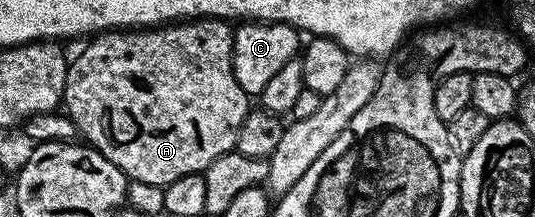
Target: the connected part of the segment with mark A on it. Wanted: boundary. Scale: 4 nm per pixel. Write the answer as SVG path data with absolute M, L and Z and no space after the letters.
M194 18L140 30L110 30L94 35L86 44L89 45L77 57L72 57L67 70L63 108L89 147L103 154L103 158L115 162L115 166L119 166L119 170L123 170L130 181L164 186L187 174L204 173L205 168L215 162L215 158L236 149L237 135L251 111L251 98L243 86L239 86L233 73L233 28L230 21L224 18Z

